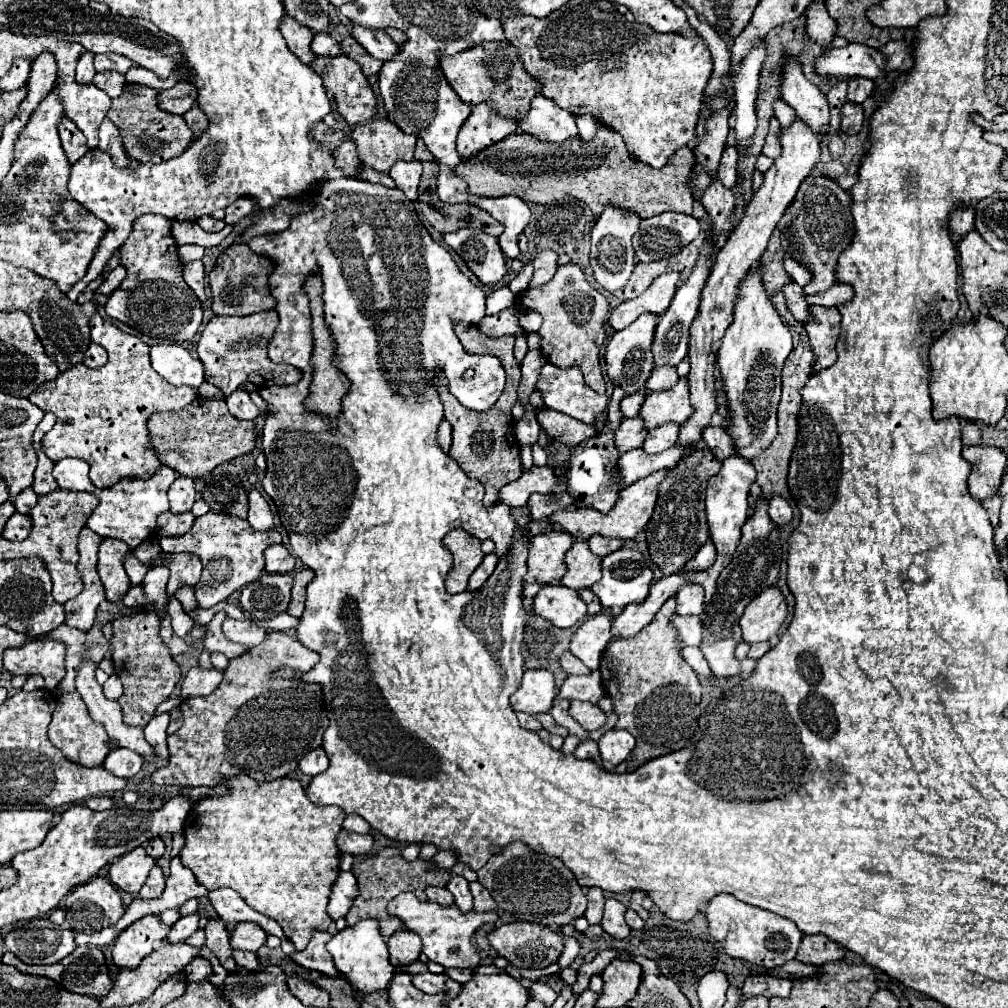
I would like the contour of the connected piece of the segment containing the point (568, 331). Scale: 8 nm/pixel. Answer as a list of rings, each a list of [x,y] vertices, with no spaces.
[[[574,263],[560,265],[554,277],[542,287],[530,287],[518,295],[518,303],[524,309],[532,309],[542,315],[540,353],[548,363],[568,369],[578,367],[584,381],[596,393],[606,393],[606,383],[602,377],[602,345],[604,345],[604,321],[608,319],[608,301],[586,281],[582,269]]]

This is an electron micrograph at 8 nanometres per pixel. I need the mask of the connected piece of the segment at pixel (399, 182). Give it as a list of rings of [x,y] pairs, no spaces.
[[[396,161],[396,165],[390,169],[390,177],[394,179],[396,187],[404,191],[410,201],[416,201],[418,198],[420,175],[422,175],[420,161]]]

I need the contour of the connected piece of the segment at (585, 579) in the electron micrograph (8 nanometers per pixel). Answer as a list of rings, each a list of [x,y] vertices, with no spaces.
[[[576,541],[568,553],[564,555],[566,563],[566,575],[562,577],[560,585],[580,591],[586,587],[592,587],[596,581],[602,577],[602,567],[600,567],[600,557],[596,557],[586,541]]]

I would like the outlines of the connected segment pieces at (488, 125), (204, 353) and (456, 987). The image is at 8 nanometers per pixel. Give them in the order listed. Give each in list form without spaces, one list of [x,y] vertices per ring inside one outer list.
[[[480,103],[472,109],[470,117],[464,121],[458,133],[458,153],[462,161],[470,161],[476,153],[484,151],[496,141],[504,141],[516,133],[518,127],[514,121],[496,115],[486,103]]]
[[[274,309],[246,317],[212,317],[210,323],[204,327],[196,347],[198,359],[204,365],[204,381],[218,387],[224,393],[224,397],[234,393],[246,381],[258,387],[298,383],[302,375],[296,367],[272,363],[266,353],[268,341],[272,339],[276,325],[278,325],[278,313]]]
[[[414,961],[412,965],[406,965],[404,971],[408,971],[412,975],[412,983],[420,991],[424,991],[424,993],[446,993],[446,1001],[456,997],[462,989],[462,985],[452,981],[446,973],[442,973],[442,975],[430,973],[424,961]]]

